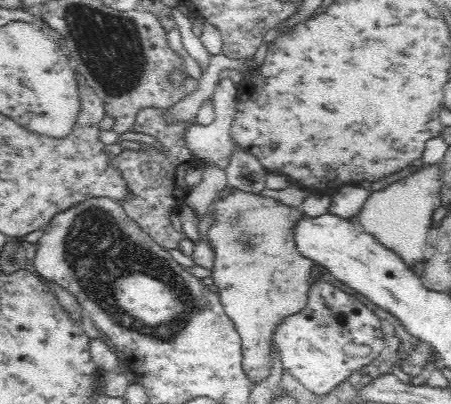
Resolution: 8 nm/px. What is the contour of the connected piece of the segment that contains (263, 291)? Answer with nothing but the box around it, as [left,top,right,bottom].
[207,190,317,382]

